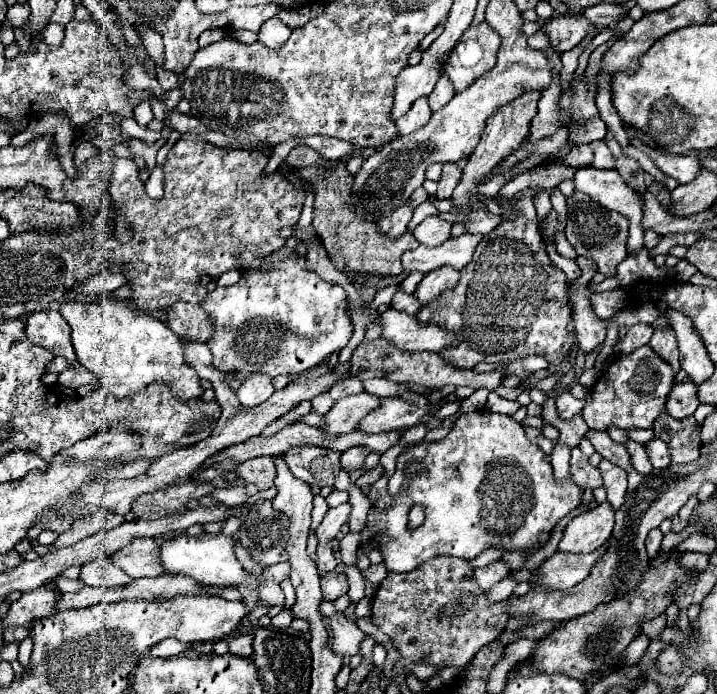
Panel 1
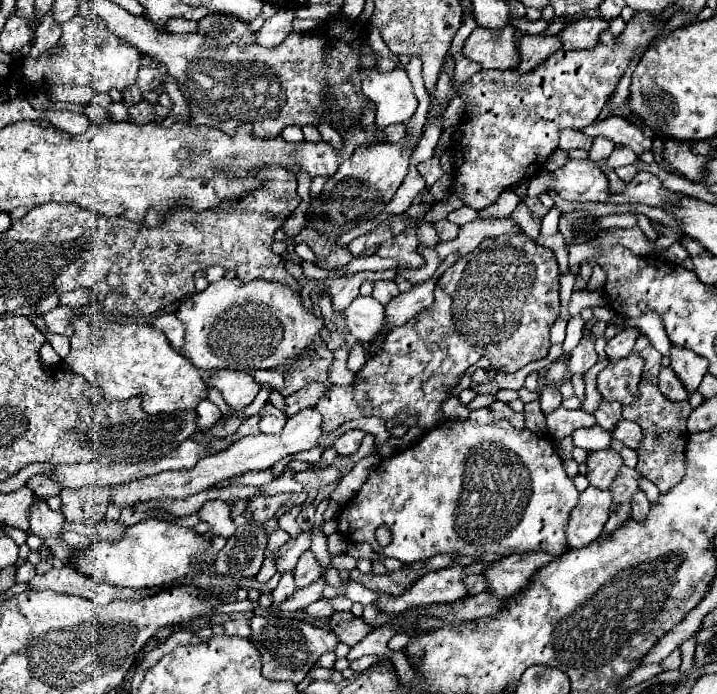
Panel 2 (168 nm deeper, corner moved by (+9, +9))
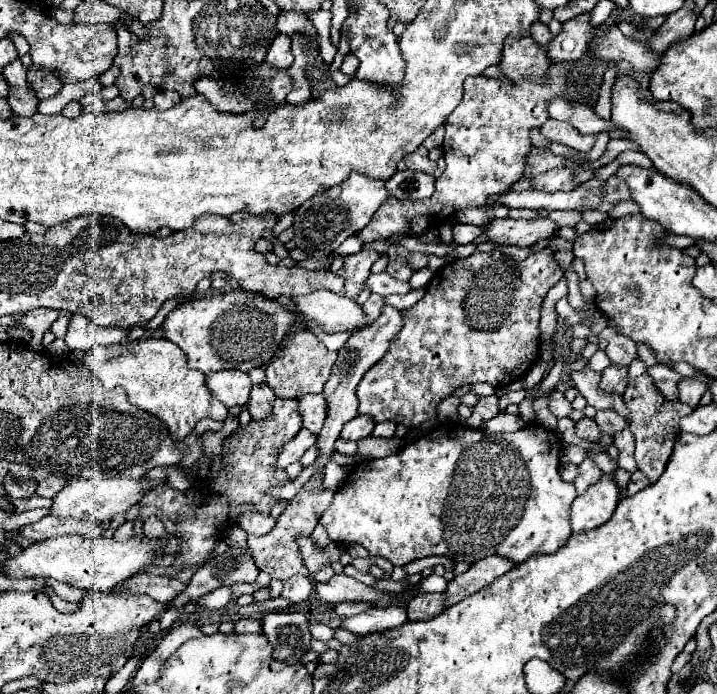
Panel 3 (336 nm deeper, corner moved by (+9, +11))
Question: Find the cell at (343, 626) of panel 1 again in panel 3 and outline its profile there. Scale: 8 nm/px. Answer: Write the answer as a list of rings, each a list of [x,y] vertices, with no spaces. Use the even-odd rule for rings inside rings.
[[[372,607],[364,613],[358,613],[354,617],[346,617],[342,621],[342,629],[358,635],[358,637],[366,637],[368,633],[382,633],[394,627],[400,627],[402,623],[406,623],[406,609],[402,607]]]

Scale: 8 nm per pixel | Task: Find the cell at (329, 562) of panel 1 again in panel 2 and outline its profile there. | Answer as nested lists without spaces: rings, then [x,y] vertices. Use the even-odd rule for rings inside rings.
[[[306,551],[294,569],[294,585],[296,585],[296,589],[304,589],[318,579],[320,579],[320,567],[314,561],[312,551]]]

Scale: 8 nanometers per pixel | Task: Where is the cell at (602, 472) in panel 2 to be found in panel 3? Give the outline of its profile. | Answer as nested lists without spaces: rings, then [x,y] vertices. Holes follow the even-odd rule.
[[[584,459],[584,461],[578,465],[578,477],[576,477],[576,481],[574,481],[578,495],[582,495],[590,485],[594,485],[596,481],[600,481],[600,475],[604,475],[602,469],[600,469],[592,459]]]

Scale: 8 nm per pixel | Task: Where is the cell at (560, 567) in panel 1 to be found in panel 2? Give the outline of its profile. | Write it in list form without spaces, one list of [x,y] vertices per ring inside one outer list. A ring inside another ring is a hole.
[[[516,553],[490,563],[482,575],[488,581],[488,591],[496,599],[506,599],[528,587],[532,575],[552,559],[554,557],[546,553]]]

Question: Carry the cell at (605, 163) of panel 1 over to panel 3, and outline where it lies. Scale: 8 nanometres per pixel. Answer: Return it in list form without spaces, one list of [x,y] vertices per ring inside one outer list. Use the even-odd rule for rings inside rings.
[[[548,119],[542,127],[540,127],[540,133],[554,141],[554,143],[562,143],[562,145],[568,145],[572,149],[578,149],[582,153],[588,153],[592,147],[594,147],[594,141],[596,141],[596,135],[582,135],[582,133],[576,133],[576,129],[572,129],[572,125],[564,125],[562,121],[556,121],[556,119]]]

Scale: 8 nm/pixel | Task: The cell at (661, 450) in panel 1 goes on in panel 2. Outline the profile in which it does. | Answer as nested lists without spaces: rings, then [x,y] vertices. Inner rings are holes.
[[[620,419],[620,423],[616,423],[614,425],[614,431],[612,431],[612,437],[616,441],[620,441],[626,447],[632,447],[632,449],[638,447],[640,435],[642,435],[640,427],[636,423],[632,423],[632,421],[626,421],[626,419]]]

